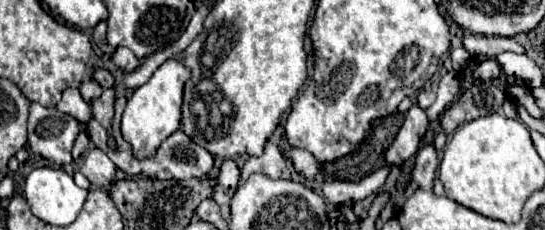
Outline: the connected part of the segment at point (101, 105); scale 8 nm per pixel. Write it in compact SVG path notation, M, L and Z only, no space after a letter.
M108 88L104 90L104 94L96 100L94 106L94 116L100 120L104 128L110 130L110 120L112 120L112 104L114 104L114 90Z

